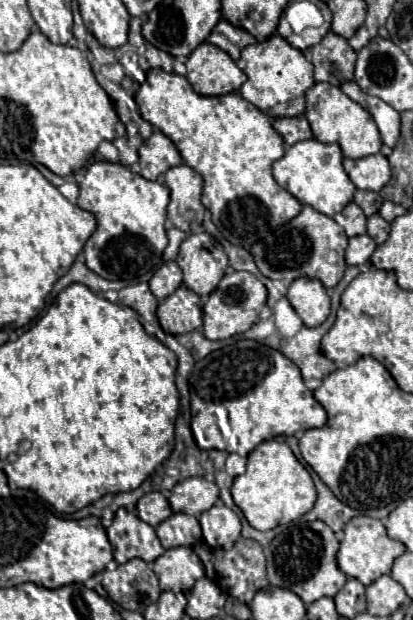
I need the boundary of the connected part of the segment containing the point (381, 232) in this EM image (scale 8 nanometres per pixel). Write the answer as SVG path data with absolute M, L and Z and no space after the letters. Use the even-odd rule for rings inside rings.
M379 214L367 218L367 234L369 234L377 244L383 244L383 242L385 242L385 238L389 236L389 230L391 230L391 224L385 222Z

